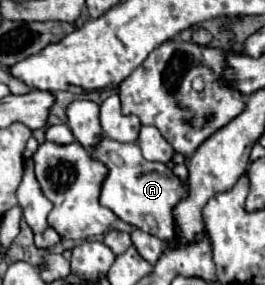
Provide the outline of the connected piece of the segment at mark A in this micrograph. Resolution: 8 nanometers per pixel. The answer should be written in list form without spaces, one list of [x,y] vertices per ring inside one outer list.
[[[103,139],[91,153],[95,159],[107,165],[109,175],[101,189],[101,205],[109,207],[125,223],[139,227],[159,237],[167,247],[177,241],[177,227],[173,209],[187,197],[187,183],[181,181],[169,165],[145,161],[137,143],[119,143]]]

